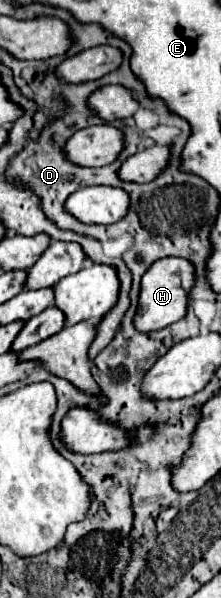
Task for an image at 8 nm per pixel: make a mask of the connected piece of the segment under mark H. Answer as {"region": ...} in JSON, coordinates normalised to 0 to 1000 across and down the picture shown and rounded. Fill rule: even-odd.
{"region":[[[729,431],[647,458],[629,482],[629,515],[602,532],[602,545],[665,559],[692,552],[729,552],[801,535],[819,535],[846,522],[855,478],[873,478],[873,445],[837,438],[837,431]]]}

